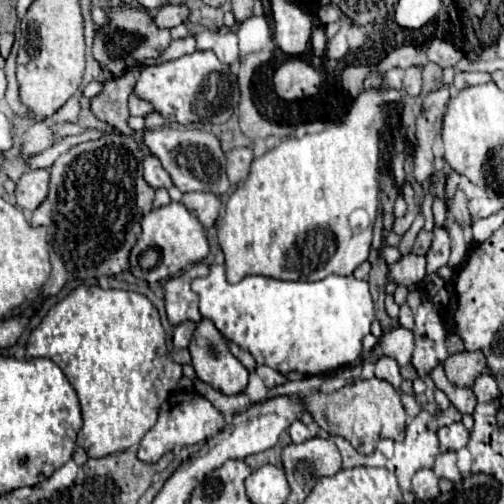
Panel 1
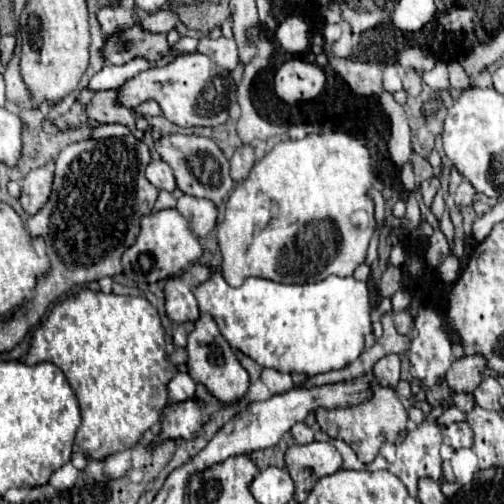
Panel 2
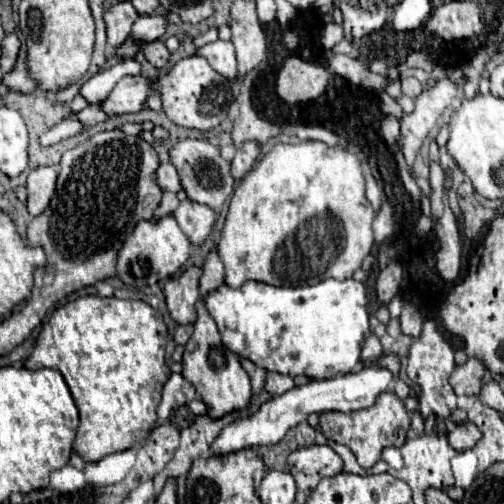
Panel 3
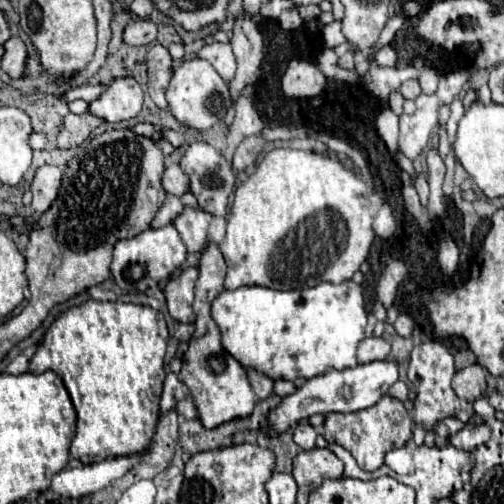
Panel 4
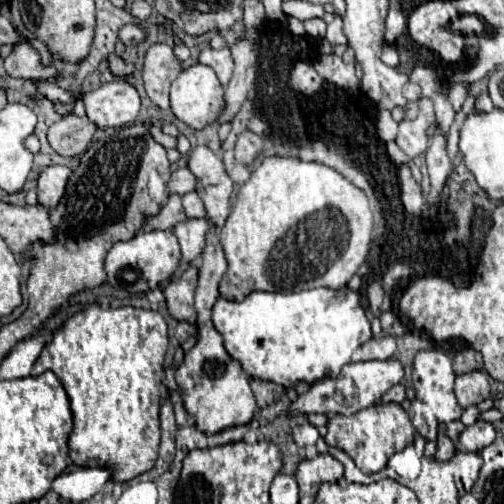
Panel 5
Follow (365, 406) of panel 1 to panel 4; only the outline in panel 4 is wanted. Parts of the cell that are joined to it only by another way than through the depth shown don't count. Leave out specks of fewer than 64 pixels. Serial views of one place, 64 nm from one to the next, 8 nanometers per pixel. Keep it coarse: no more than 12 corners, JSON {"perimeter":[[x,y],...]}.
{"perimeter":[[400,400],[328,414],[324,438],[376,470],[412,438]]}

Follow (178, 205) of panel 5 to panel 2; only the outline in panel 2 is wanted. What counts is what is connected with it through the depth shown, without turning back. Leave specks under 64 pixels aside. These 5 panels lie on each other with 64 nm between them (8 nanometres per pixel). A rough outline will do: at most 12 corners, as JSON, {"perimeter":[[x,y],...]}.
{"perimeter":[[160,190],[154,210],[174,208],[176,200],[170,192]]}

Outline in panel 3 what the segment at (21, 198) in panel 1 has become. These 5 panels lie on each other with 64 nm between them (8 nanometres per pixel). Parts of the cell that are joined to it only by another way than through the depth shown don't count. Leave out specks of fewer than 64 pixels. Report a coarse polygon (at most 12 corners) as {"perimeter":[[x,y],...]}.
{"perimeter":[[56,166],[28,174],[26,208],[42,214],[56,190]]}

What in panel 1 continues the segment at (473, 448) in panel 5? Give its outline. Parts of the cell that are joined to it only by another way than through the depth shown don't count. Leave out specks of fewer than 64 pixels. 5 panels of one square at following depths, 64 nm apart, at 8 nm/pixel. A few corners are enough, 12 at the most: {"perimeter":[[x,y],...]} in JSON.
{"perimeter":[[462,422],[436,430],[440,446],[460,450],[468,444]]}

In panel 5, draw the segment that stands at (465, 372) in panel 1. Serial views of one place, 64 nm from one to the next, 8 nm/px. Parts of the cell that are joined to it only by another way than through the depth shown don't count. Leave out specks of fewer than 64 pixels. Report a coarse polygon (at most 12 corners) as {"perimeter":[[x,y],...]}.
{"perimeter":[[482,370],[456,376],[458,404],[468,408],[490,396]]}

